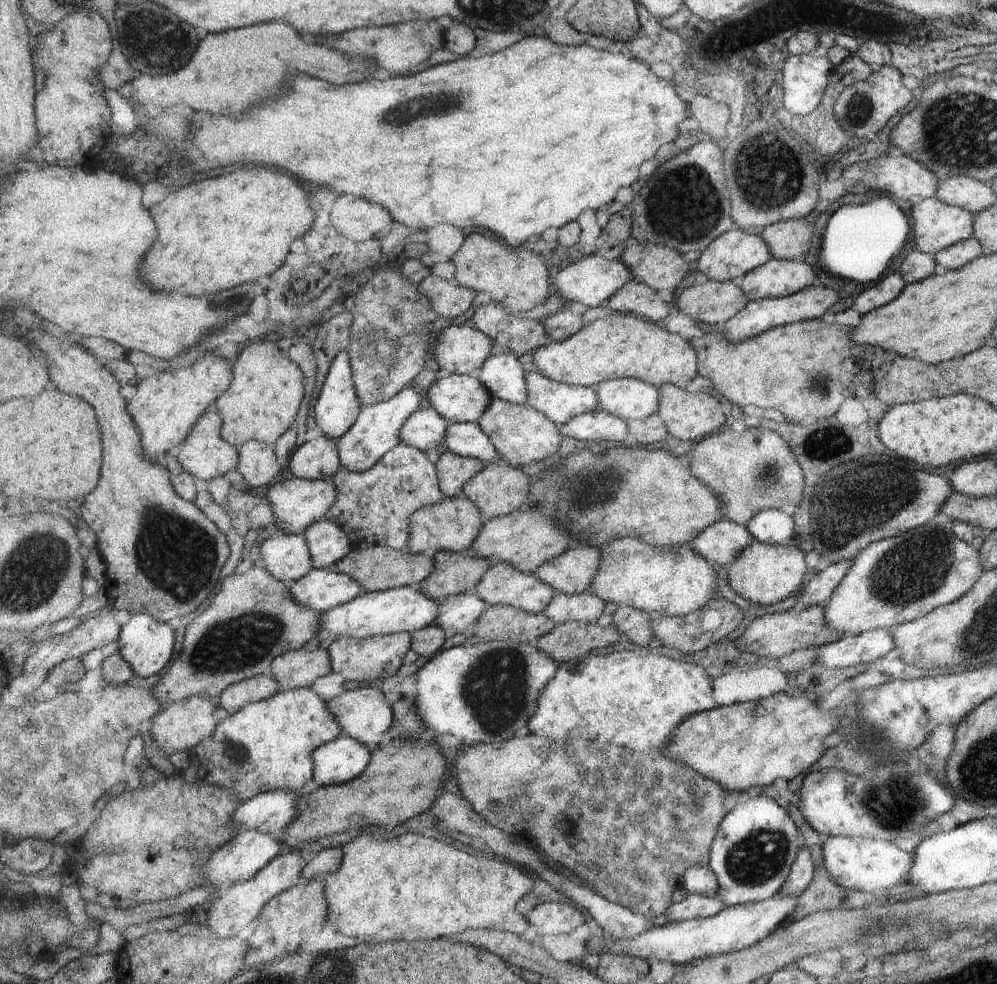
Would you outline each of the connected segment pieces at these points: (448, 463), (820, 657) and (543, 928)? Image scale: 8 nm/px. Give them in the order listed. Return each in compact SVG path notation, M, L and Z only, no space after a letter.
M445 451L436 463L440 479L440 489L448 496L463 495L465 483L484 470L484 461L475 457L464 457L451 451Z
M885 629L865 631L857 636L842 637L832 643L815 647L814 671L849 668L881 659L894 648L891 635Z
M564 900L541 904L528 911L525 918L543 936L554 934L569 934L581 924L585 924L585 916L573 902Z

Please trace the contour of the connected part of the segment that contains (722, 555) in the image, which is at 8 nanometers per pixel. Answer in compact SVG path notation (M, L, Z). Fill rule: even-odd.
M721 518L688 545L713 566L723 567L731 564L751 543L753 538L744 525Z

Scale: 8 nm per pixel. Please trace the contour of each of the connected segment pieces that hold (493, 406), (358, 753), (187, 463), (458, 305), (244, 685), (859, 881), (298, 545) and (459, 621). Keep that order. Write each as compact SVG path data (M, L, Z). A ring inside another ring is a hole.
M493 398L477 424L490 436L500 458L514 467L541 462L549 456L555 456L563 438L559 425L549 420L545 413L527 404L518 405L503 399Z
M341 734L312 754L315 782L321 787L348 783L360 777L372 759L369 746Z
M206 412L200 416L199 423L192 428L192 434L176 450L177 459L185 471L203 480L215 480L219 476L225 477L228 472L235 470L240 463L239 448L229 444L222 436L224 426L223 417L219 412Z
M435 275L424 278L417 286L421 293L424 292L430 298L432 309L445 318L457 318L465 314L473 306L473 300L477 296L477 291Z
M259 675L242 680L221 694L218 703L229 714L239 712L246 704L270 699L279 692L277 679L269 675Z
M828 837L822 844L821 856L828 877L840 887L852 891L879 894L881 890L898 890L912 863L912 854L903 852L892 842L869 837Z
M303 533L268 538L260 545L257 556L277 580L288 585L305 578L315 569L308 540Z
M474 592L451 595L440 601L440 616L437 625L452 628L455 633L464 633L488 610L490 604Z

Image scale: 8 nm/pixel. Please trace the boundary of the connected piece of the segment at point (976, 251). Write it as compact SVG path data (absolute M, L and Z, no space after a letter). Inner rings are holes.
M972 236L932 254L939 271L952 271L961 268L970 260L980 257L981 245Z

